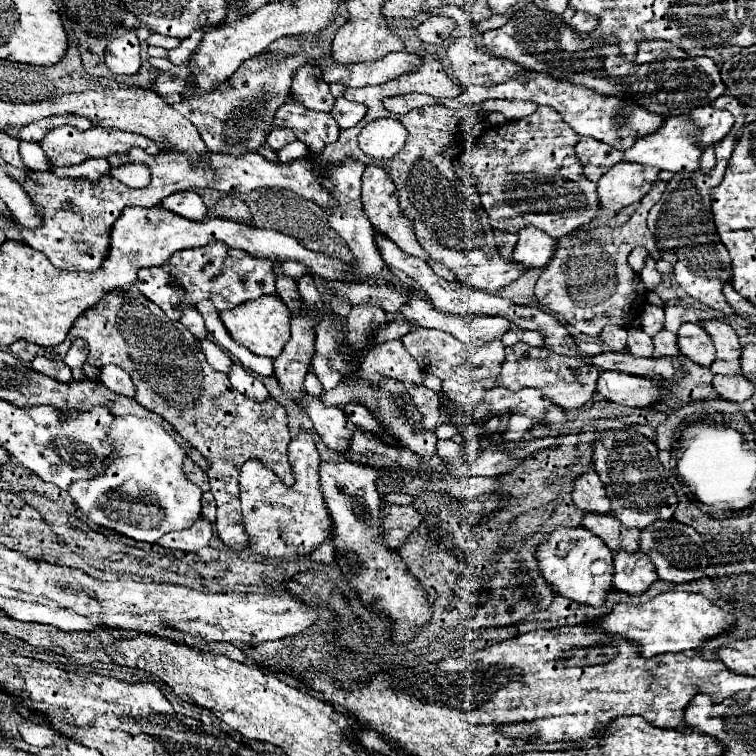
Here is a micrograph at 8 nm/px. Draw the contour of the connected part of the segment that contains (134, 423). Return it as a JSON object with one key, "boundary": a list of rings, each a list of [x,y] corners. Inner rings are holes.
{"boundary":[[[136,415],[114,417],[112,425],[108,427],[108,441],[114,447],[114,459],[108,465],[106,473],[90,481],[76,481],[68,489],[76,509],[82,511],[92,523],[100,527],[106,527],[134,541],[146,543],[156,543],[162,535],[170,531],[182,531],[192,527],[194,521],[200,517],[202,489],[196,487],[192,481],[188,481],[188,477],[184,475],[182,463],[184,457],[188,455],[186,449],[180,447],[162,425],[154,423],[152,419],[142,419]]]}

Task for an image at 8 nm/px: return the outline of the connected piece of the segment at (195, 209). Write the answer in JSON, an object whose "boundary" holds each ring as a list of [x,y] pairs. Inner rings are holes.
{"boundary":[[[196,191],[172,193],[172,195],[164,197],[164,201],[160,205],[164,205],[164,209],[168,209],[184,219],[190,219],[190,221],[202,221],[202,219],[206,219],[206,213],[208,213],[202,197]]]}

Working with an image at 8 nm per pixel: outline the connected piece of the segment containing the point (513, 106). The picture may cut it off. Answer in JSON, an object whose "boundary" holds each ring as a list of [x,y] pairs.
{"boundary":[[[486,101],[482,103],[482,107],[486,111],[500,111],[504,113],[508,119],[520,119],[526,115],[532,115],[538,107],[536,103],[528,103],[528,101]]]}

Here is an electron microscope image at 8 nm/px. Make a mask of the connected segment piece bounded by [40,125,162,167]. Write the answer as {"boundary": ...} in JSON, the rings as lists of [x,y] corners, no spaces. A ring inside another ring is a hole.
{"boundary":[[[70,125],[60,127],[50,131],[42,141],[40,147],[46,151],[50,157],[52,165],[56,167],[68,167],[68,165],[80,165],[80,161],[92,159],[92,157],[110,157],[112,153],[128,153],[132,147],[140,147],[150,155],[158,155],[162,149],[148,137],[140,133],[130,133],[130,131],[120,131],[120,129],[108,129],[108,127],[92,127],[88,131],[78,131]]]}

